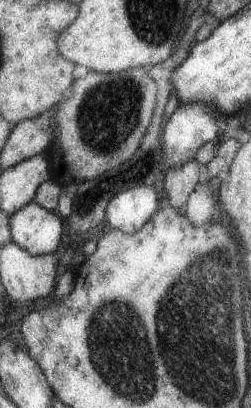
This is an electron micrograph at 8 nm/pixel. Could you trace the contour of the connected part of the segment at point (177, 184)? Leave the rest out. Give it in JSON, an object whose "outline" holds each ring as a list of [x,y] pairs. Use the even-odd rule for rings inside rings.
{"outline":[[[192,159],[179,168],[168,170],[163,179],[163,188],[169,199],[169,204],[179,214],[184,214],[187,208],[187,197],[192,193],[197,179],[199,165]]]}

